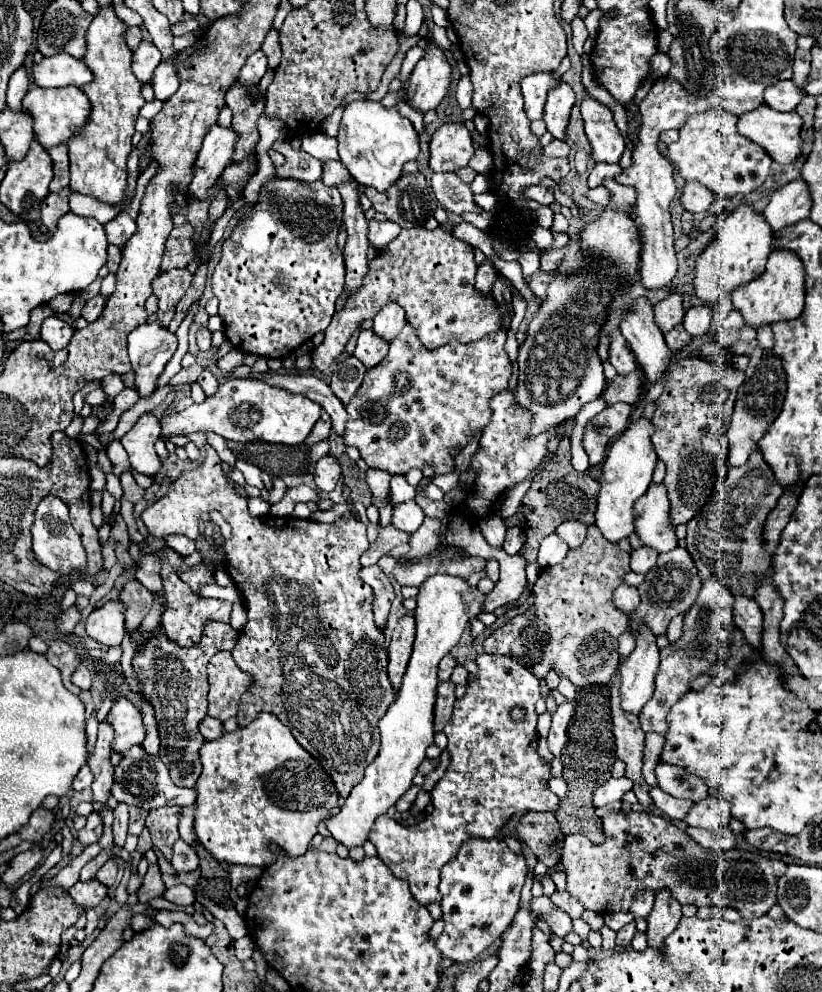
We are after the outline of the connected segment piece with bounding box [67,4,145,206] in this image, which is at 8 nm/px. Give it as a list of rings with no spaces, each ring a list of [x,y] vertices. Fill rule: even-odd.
[[[113,4],[101,6],[93,22],[85,32],[87,52],[83,62],[93,72],[93,82],[81,86],[91,102],[91,114],[81,130],[75,130],[69,146],[71,164],[71,190],[93,196],[101,202],[117,206],[127,188],[127,156],[131,152],[131,136],[135,134],[133,122],[139,116],[145,100],[141,96],[141,84],[131,72],[131,50],[125,44],[127,26],[117,18]]]

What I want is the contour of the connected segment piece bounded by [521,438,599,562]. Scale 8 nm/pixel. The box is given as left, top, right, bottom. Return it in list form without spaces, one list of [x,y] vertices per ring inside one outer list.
[[[563,438],[559,444],[559,450],[555,454],[555,458],[549,462],[549,466],[543,466],[545,470],[541,470],[535,478],[533,484],[529,488],[529,492],[523,498],[523,514],[527,518],[527,528],[525,528],[525,546],[521,548],[521,554],[525,556],[527,562],[535,562],[537,560],[537,550],[539,550],[539,542],[555,532],[555,528],[571,518],[577,518],[585,524],[593,524],[593,514],[595,514],[595,506],[597,506],[597,490],[599,490],[599,482],[593,480],[589,474],[581,474],[571,466],[571,442],[569,438]]]

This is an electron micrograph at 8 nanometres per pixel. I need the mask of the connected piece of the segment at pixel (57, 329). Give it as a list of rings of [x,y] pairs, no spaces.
[[[47,318],[41,326],[41,340],[47,342],[53,350],[63,350],[73,336],[73,328],[67,326],[61,318]]]

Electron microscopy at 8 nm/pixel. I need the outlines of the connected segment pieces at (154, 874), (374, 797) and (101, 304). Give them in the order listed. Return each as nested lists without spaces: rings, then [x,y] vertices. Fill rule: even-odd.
[[[153,850],[145,852],[143,854],[149,862],[149,868],[147,868],[147,874],[143,878],[143,884],[141,888],[137,890],[137,898],[139,902],[149,902],[151,898],[157,898],[157,896],[163,896],[165,892],[165,884],[161,880],[161,872],[159,872],[159,866],[157,866],[157,856]]]
[[[433,574],[429,576],[417,594],[417,636],[407,672],[403,676],[401,690],[397,700],[389,706],[387,714],[379,720],[381,730],[381,748],[377,758],[367,766],[365,778],[351,790],[345,804],[327,820],[329,834],[349,850],[363,846],[369,838],[369,832],[375,820],[385,814],[395,802],[407,792],[417,774],[417,766],[425,760],[425,750],[433,744],[433,702],[437,688],[437,666],[439,660],[449,654],[449,650],[459,642],[467,624],[477,618],[485,594],[477,586],[469,586],[467,580],[451,574]]]
[[[101,294],[95,296],[95,298],[91,298],[91,300],[87,300],[81,316],[83,316],[87,322],[95,322],[95,320],[101,316],[103,308],[105,308],[105,300],[107,300],[107,298],[103,298]]]

